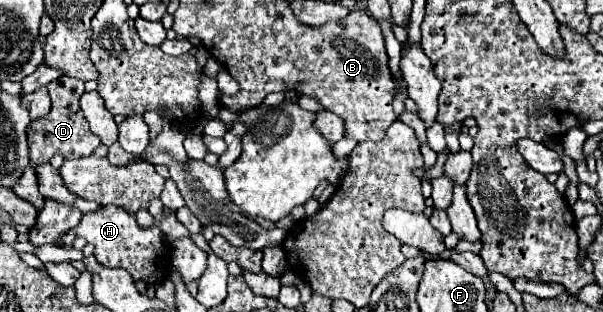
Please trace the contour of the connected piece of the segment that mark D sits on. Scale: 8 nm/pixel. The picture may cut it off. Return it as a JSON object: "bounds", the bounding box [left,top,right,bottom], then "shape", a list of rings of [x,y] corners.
{"bounds":[29,77,99,163],"shape":[[[59,77],[53,83],[47,85],[49,97],[51,97],[51,113],[39,121],[31,123],[29,131],[29,155],[33,163],[47,163],[55,153],[61,153],[65,159],[81,159],[89,157],[99,145],[99,137],[91,133],[89,123],[79,109],[81,93],[85,93],[85,85],[79,79],[71,77]]]}

